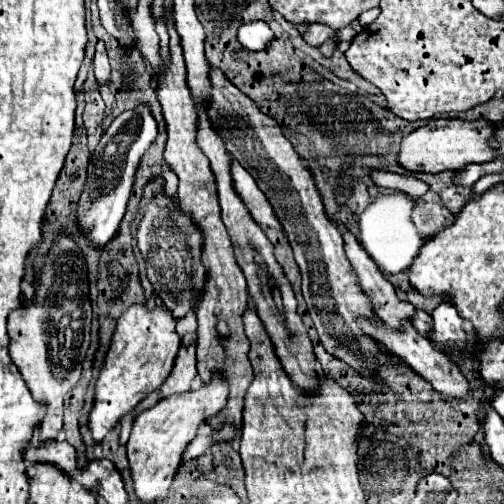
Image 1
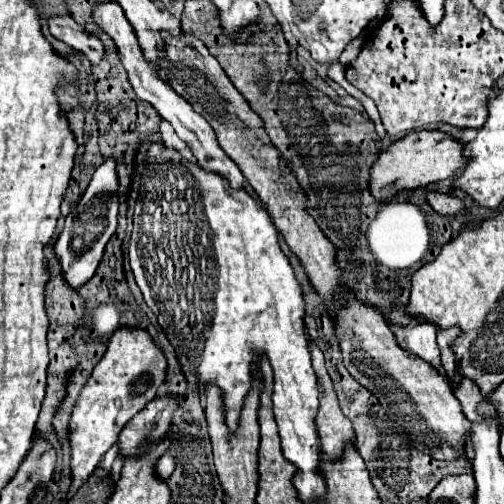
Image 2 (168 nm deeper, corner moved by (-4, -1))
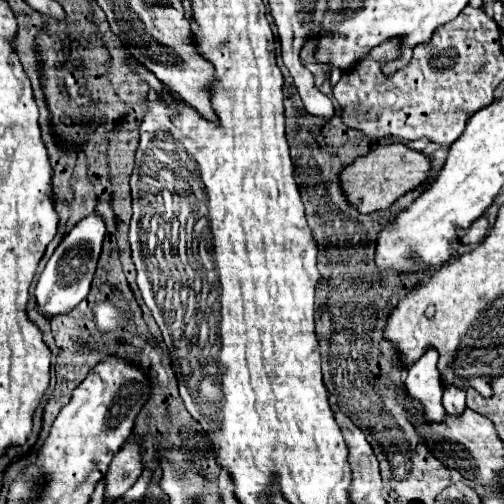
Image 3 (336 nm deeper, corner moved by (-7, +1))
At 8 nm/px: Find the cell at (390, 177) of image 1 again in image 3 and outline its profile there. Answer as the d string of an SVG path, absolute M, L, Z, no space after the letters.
M480 216L476 220L476 224L472 224L470 230L462 236L462 242L464 244L476 244L476 242L480 242L486 236L486 228L488 228L488 220L486 220L486 216Z

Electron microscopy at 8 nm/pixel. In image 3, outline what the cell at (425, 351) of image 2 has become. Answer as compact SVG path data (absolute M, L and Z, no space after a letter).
M428 348L426 354L408 368L408 376L404 380L408 396L422 406L422 420L428 424L444 422L444 408L442 408L442 382L438 374L438 352L434 348Z

